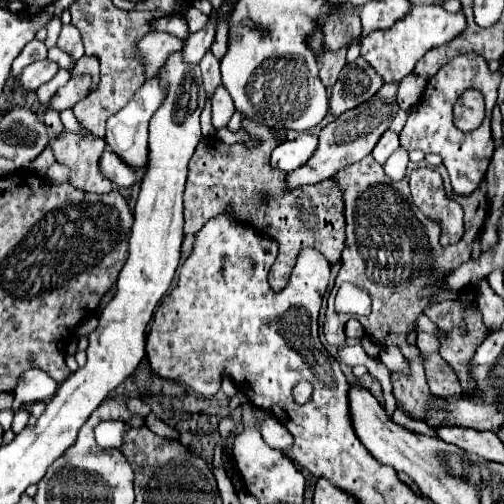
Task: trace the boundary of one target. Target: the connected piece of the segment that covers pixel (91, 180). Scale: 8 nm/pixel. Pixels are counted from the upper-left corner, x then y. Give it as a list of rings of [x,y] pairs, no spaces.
[[[64,129],[52,143],[48,143],[56,155],[56,161],[68,165],[72,169],[70,183],[78,189],[92,191],[92,193],[108,193],[112,183],[100,175],[100,155],[106,149],[104,137],[96,137],[90,131],[72,133]]]

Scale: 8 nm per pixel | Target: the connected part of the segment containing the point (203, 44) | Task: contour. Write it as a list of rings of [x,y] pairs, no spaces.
[[[208,21],[208,25],[202,31],[192,33],[190,39],[186,41],[186,45],[182,49],[184,59],[190,61],[190,63],[198,63],[204,57],[204,53],[210,49],[212,41],[214,41],[214,23]]]

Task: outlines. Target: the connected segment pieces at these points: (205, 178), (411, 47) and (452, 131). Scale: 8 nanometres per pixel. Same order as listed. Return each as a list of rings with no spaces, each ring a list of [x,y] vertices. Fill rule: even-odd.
[[[244,119],[246,133],[252,133],[254,139],[258,139],[258,145],[246,147],[244,143],[226,145],[218,137],[204,137],[192,159],[190,159],[190,171],[184,191],[184,243],[182,251],[184,257],[192,245],[192,239],[200,227],[224,211],[226,205],[232,205],[234,215],[240,223],[246,227],[262,233],[266,227],[270,227],[270,237],[276,239],[280,245],[280,253],[270,269],[270,287],[274,291],[282,291],[288,285],[292,267],[296,265],[298,253],[302,249],[316,249],[320,251],[330,265],[338,263],[342,249],[344,249],[344,193],[340,193],[338,183],[330,177],[316,185],[308,187],[296,187],[294,191],[286,191],[286,173],[276,171],[270,167],[268,159],[276,145],[280,145],[280,139],[276,139],[270,131],[270,127],[258,125],[250,119]],[[268,193],[270,199],[262,199],[260,195]]]
[[[420,5],[414,7],[402,21],[384,31],[372,31],[364,37],[360,55],[384,77],[384,81],[400,81],[414,71],[416,63],[432,49],[450,43],[454,37],[462,35],[466,27],[466,17],[462,11],[448,13],[442,5]]]
[[[468,53],[468,55],[454,57],[432,79],[428,79],[422,97],[416,101],[416,105],[412,105],[408,121],[400,133],[400,145],[406,151],[420,149],[424,153],[436,153],[442,157],[442,163],[448,169],[448,175],[452,181],[452,189],[458,195],[470,195],[482,183],[486,169],[490,165],[492,153],[496,149],[492,139],[492,129],[490,129],[490,117],[492,117],[492,107],[498,99],[500,77],[502,77],[500,71],[492,73],[488,69],[488,63],[482,59],[482,55]],[[466,89],[478,89],[486,99],[486,117],[482,125],[470,133],[456,129],[452,121],[454,103]]]

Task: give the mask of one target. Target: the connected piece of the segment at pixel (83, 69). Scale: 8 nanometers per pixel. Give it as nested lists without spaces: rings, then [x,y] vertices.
[[[84,55],[82,59],[76,61],[76,67],[72,71],[72,75],[78,75],[78,73],[90,73],[92,75],[92,89],[98,87],[98,81],[100,81],[100,71],[98,71],[98,63],[96,59]]]

